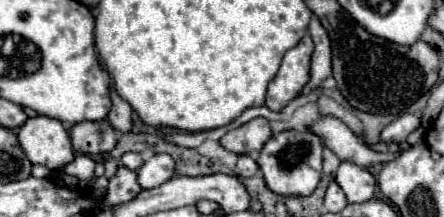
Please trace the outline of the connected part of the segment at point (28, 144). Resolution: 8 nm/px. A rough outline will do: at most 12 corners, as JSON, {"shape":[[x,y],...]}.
{"shape":[[25,121],[19,145],[33,165],[61,171],[75,157],[63,125]]}

